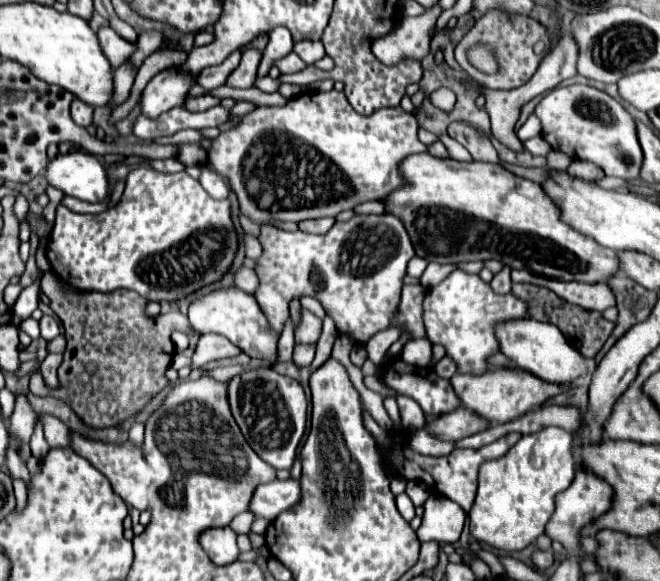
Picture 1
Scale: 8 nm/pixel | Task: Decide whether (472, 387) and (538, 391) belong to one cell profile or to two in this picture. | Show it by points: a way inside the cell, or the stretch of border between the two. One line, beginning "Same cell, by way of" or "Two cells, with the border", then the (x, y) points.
Same cell, by way of (535, 388)

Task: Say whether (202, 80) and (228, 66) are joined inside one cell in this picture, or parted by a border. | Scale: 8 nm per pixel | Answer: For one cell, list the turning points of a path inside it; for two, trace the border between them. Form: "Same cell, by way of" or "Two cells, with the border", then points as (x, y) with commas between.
Same cell, by way of (217, 77)

